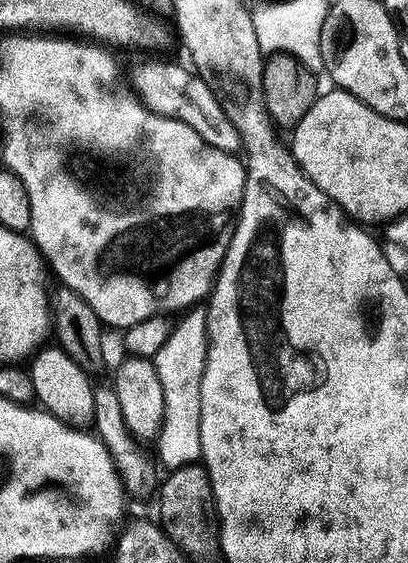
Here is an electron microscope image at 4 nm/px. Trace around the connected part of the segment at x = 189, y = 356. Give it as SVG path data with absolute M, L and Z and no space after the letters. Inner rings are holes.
M191 307L182 318L179 324L175 323L171 327L170 336L152 357L153 366L160 374L160 386L164 386L164 422L156 447L158 460L166 470L193 464L202 458L200 382L206 365L206 308Z

